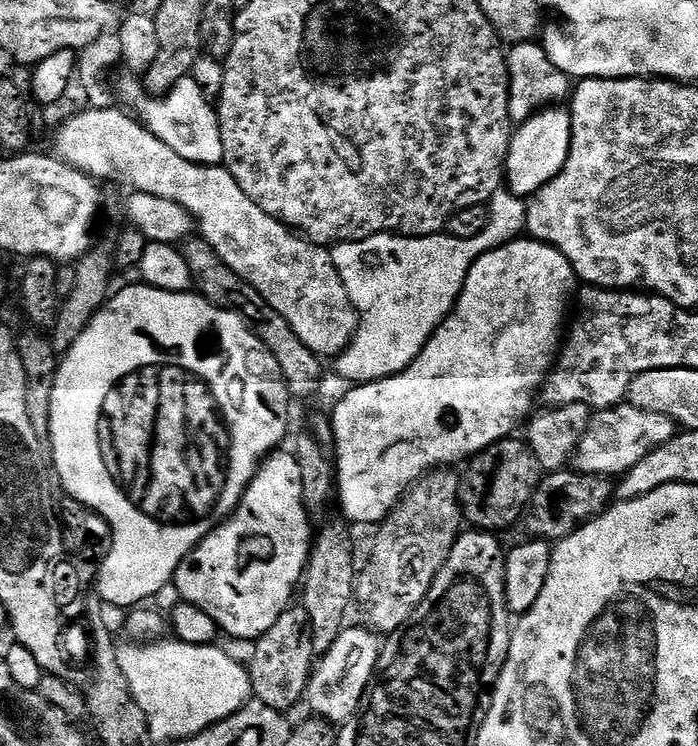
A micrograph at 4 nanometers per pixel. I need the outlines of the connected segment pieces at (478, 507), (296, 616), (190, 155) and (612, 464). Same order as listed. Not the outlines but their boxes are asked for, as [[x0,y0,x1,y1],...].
[[459,437,542,533],[247,606,314,713],[118,75,224,166],[574,402,678,478]]

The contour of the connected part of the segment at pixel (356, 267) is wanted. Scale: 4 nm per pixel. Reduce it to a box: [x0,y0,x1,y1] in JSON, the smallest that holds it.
[331,190,526,385]

